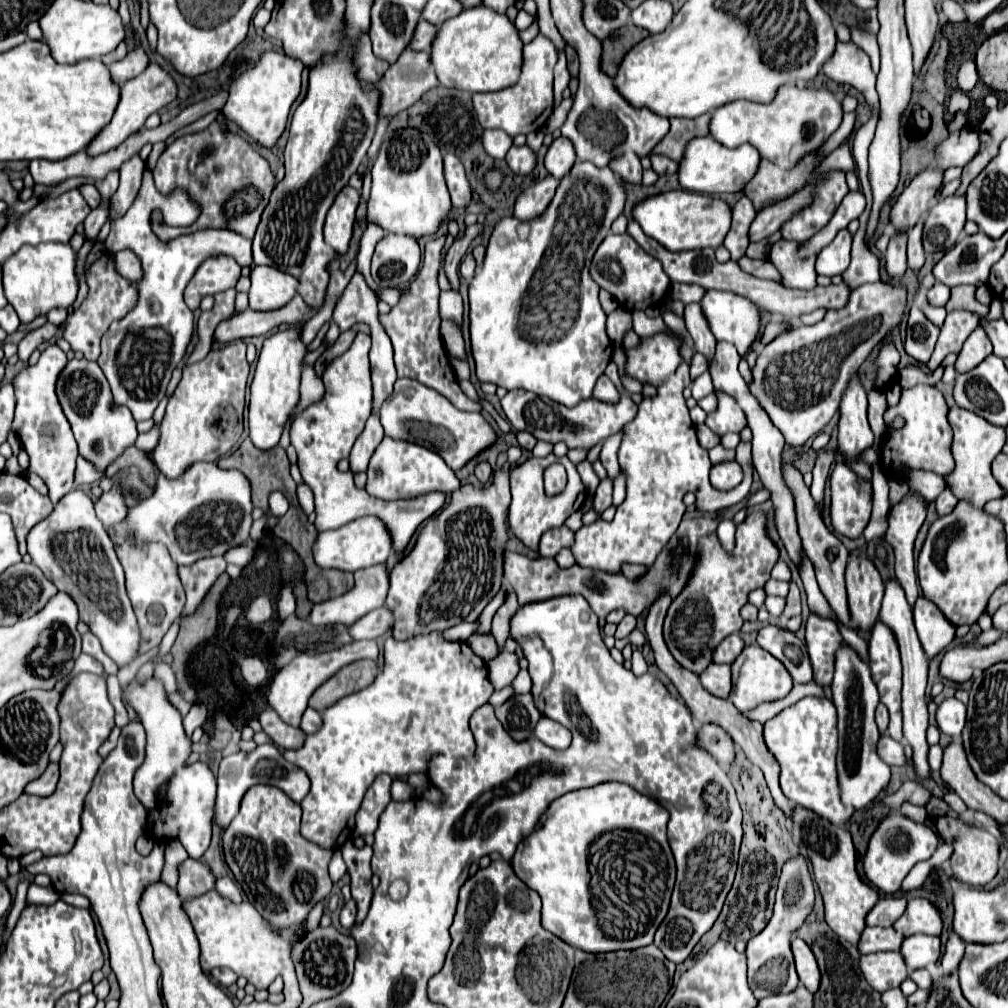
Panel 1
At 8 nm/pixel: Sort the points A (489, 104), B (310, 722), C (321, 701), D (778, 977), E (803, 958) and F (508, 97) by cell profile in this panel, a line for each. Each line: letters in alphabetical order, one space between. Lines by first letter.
A F
B
C
D
E

